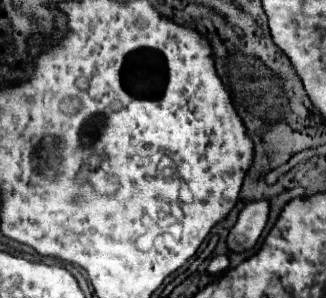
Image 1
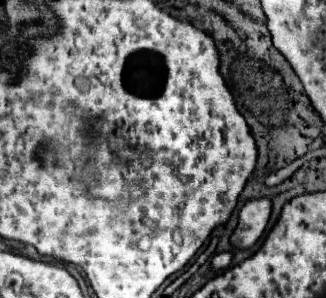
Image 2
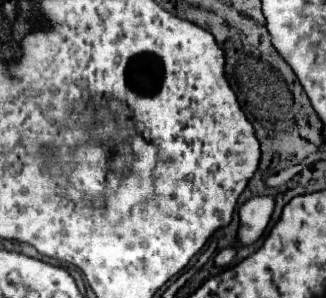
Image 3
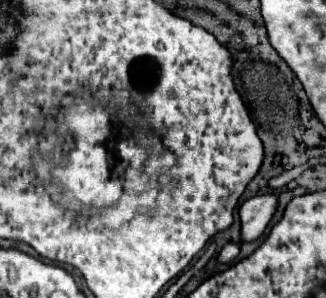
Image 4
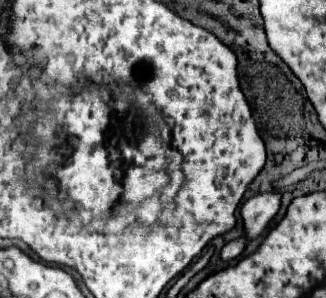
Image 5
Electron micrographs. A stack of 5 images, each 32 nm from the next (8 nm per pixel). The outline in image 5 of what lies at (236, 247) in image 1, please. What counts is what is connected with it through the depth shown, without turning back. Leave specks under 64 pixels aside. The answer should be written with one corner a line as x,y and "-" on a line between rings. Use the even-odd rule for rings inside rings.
278,192
258,194
258,196
252,196
250,200
246,200
240,208
240,216
244,222
244,236
248,240
258,238
264,232
264,228
268,226
268,222
276,216
278,210
280,210

